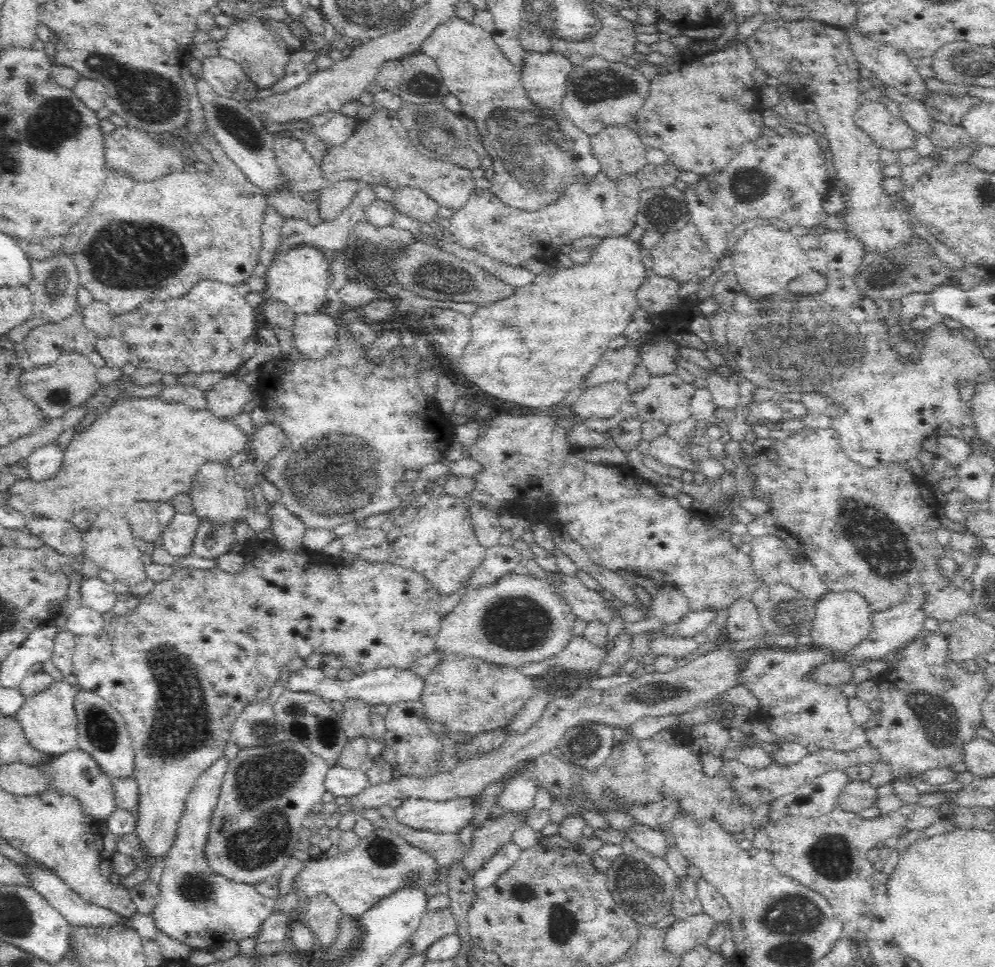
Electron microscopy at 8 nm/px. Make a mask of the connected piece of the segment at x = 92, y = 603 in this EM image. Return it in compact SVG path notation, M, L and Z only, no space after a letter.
M86 577L81 581L81 604L104 614L111 612L119 591L117 583L107 584L100 577Z

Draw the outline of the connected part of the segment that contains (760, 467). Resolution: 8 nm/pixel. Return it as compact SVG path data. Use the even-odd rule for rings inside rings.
M804 427L786 440L772 440L769 449L755 451L754 456L742 454L753 496L766 502L779 530L788 530L790 535L802 539L806 560L832 591L859 592L876 611L883 611L906 598L908 582L919 580L927 590L928 617L952 622L973 607L970 594L952 585L939 571L936 563L944 557L943 548L934 529L924 525L932 516L930 500L922 496L924 489L920 490L914 482L915 475L904 464L888 463L868 468L852 461L840 447L840 439L831 427L816 430Z

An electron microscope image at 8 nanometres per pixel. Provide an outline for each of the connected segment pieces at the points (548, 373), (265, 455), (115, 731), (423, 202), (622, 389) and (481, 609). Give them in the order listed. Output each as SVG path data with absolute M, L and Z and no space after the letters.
M612 234L612 236L604 236L601 238L600 243L592 248L592 255L590 260L585 264L576 264L571 268L561 268L553 266L534 280L523 287L518 287L516 292L508 298L496 301L486 306L477 308L477 311L469 317L472 325L472 338L470 344L465 348L464 354L457 360L458 369L468 378L468 382L478 384L484 392L508 400L508 402L516 402L516 404L524 404L524 406L532 406L532 408L553 407L562 402L565 397L564 394L569 392L571 388L576 387L576 384L590 372L590 368L600 360L600 356L608 350L608 342L612 338L624 335L624 330L628 328L628 324L632 322L632 316L639 307L639 300L637 299L637 292L640 285L646 280L646 266L642 262L642 258L647 254L643 250L640 241L632 240L626 234Z
M274 424L258 428L252 438L252 457L259 465L267 465L282 449L284 432Z
M84 690L76 698L75 709L79 748L89 752L111 779L134 779L136 755L124 717L112 708L108 700Z
M396 186L393 189L394 205L398 211L422 222L438 217L443 211L424 190L417 186Z
M613 382L584 389L573 403L576 418L610 418L615 416L622 404L631 396L627 383Z
M510 574L463 596L443 620L437 648L518 668L560 654L573 637L576 618L546 581L534 575Z

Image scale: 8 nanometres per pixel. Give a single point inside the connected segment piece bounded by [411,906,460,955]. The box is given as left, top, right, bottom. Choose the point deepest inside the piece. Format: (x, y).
(436, 923)

